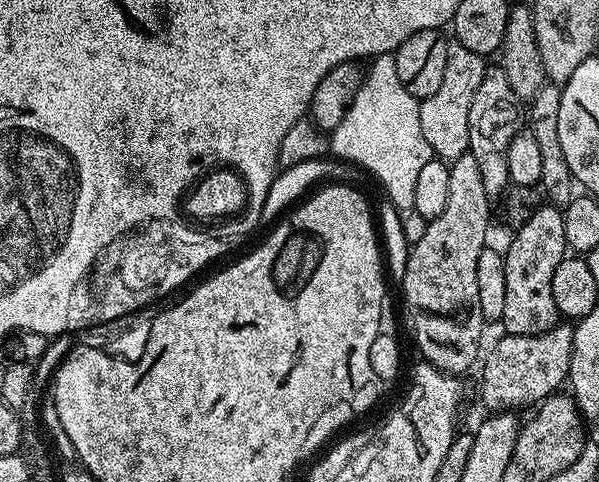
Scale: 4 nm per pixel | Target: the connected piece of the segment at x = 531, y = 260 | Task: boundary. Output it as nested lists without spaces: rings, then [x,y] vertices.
[[[540,206],[520,228],[514,229],[515,237],[511,245],[503,252],[505,262],[505,314],[501,321],[502,331],[513,336],[536,336],[545,330],[554,328],[561,317],[557,310],[557,302],[553,302],[553,274],[557,266],[561,266],[569,249],[565,240],[563,213],[554,206]]]

